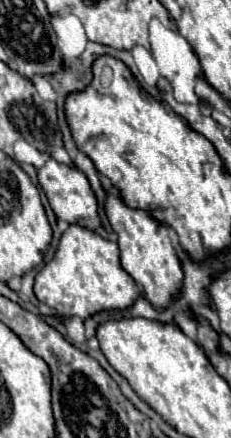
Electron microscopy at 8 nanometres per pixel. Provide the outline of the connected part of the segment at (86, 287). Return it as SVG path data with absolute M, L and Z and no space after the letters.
M70 225L60 235L52 261L38 271L34 279L34 295L40 303L54 307L62 315L86 319L102 309L128 309L140 297L140 291L134 279L120 265L118 243L80 225Z

